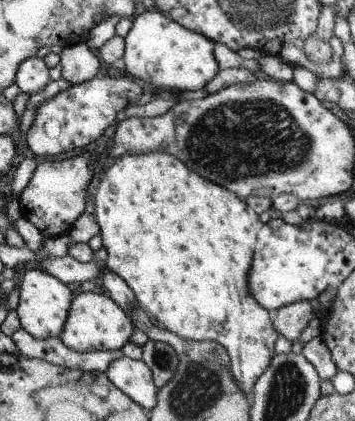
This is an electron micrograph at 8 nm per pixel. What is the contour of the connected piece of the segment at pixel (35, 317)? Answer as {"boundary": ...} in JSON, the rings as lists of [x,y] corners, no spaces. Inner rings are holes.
{"boundary":[[[29,264],[19,281],[19,307],[16,313],[20,328],[25,329],[35,339],[59,337],[62,333],[69,309],[73,302],[73,293],[65,283],[50,275],[36,264]]]}

